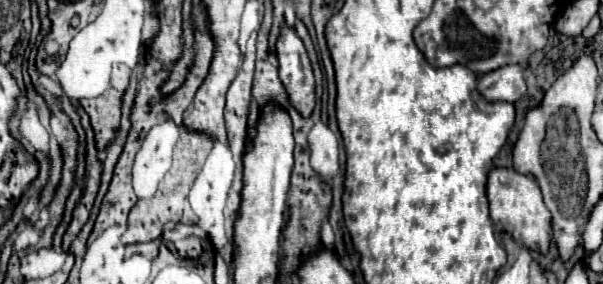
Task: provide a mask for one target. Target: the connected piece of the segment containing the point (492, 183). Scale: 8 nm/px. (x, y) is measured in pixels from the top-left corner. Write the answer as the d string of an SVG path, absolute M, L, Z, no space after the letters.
M492 168L490 178L486 182L486 196L490 204L490 218L494 222L498 220L504 226L504 230L510 232L514 240L518 240L526 248L540 254L548 252L548 246L550 246L548 232L552 228L552 216L544 206L538 184L530 176L518 174L508 168Z

